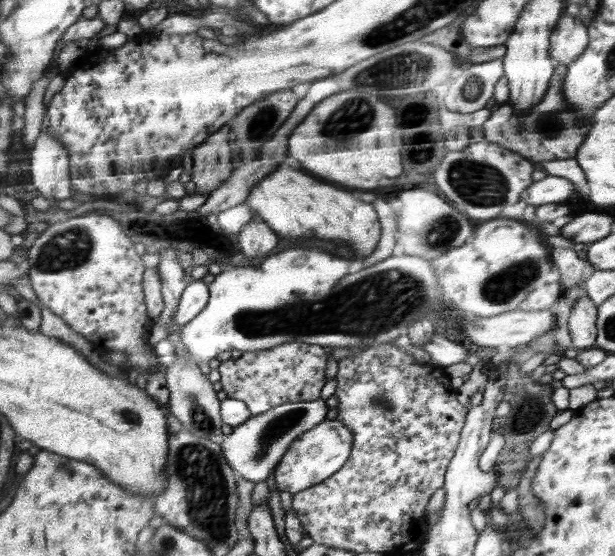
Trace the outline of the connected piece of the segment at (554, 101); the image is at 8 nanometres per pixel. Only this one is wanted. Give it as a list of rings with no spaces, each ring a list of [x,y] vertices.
[[[565,64],[557,66],[550,89],[547,90],[541,104],[537,104],[527,114],[515,114],[509,101],[500,104],[481,126],[484,138],[488,142],[498,143],[534,162],[575,158],[577,150],[581,148],[589,134],[593,119],[592,114],[585,114],[585,116],[575,114],[575,110],[565,101],[562,87],[567,72],[568,66]]]

